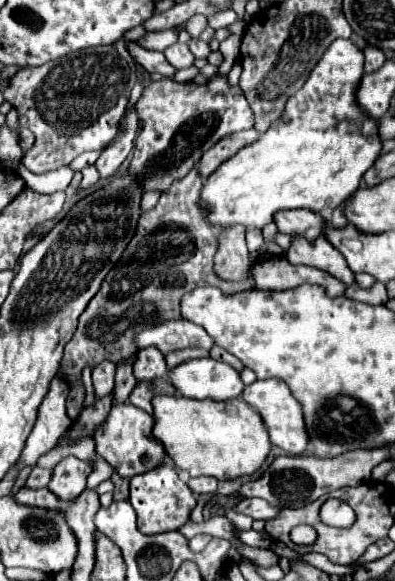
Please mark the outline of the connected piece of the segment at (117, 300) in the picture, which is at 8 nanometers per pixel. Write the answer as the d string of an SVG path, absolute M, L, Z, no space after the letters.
M191 170L183 180L175 182L167 194L159 198L153 210L139 218L137 232L119 258L119 264L111 268L101 284L101 290L79 316L79 326L73 338L67 342L61 360L67 378L75 378L77 382L67 398L67 412L71 418L75 418L83 408L85 388L81 386L81 380L77 380L81 376L81 368L93 368L103 360L113 360L119 364L131 358L137 352L133 336L139 330L163 320L181 318L179 300L185 292L191 292L197 286L215 286L225 294L233 294L255 286L253 276L243 282L227 282L219 280L215 274L213 256L217 250L217 238L213 226L203 220L203 210L199 208L201 186L201 178L195 170Z

